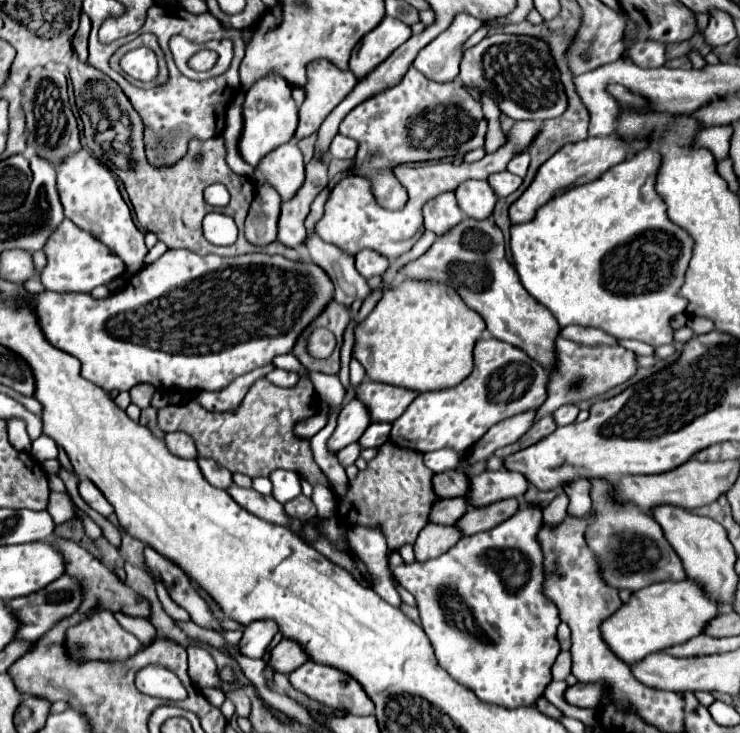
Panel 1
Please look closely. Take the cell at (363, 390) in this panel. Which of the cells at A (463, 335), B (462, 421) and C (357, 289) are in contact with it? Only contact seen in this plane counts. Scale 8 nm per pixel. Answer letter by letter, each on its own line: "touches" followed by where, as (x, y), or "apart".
A: touches (391, 384)
B: touches (405, 408)
C: apart

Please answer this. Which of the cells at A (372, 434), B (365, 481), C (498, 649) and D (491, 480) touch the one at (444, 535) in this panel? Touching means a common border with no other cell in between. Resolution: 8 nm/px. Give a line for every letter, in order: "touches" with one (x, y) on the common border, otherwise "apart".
A: apart
B: touches (419, 532)
C: touches (441, 554)
D: apart

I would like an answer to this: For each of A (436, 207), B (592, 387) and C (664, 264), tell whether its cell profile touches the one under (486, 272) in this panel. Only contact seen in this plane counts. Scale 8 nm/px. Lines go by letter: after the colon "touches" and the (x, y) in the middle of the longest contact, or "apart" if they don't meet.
A: touches (452, 227)
B: touches (554, 354)
C: touches (533, 296)

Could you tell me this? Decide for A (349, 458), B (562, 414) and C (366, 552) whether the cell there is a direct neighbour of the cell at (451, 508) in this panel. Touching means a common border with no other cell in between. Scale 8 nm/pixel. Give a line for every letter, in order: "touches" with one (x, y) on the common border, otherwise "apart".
A: apart
B: apart
C: apart

